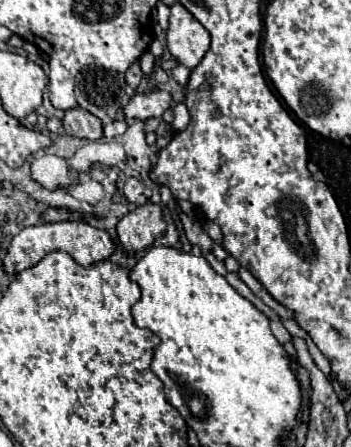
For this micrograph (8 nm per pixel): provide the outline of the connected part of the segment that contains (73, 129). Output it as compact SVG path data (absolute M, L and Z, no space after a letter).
M71 109L63 117L63 127L69 135L85 137L91 141L103 139L103 123L87 109Z

